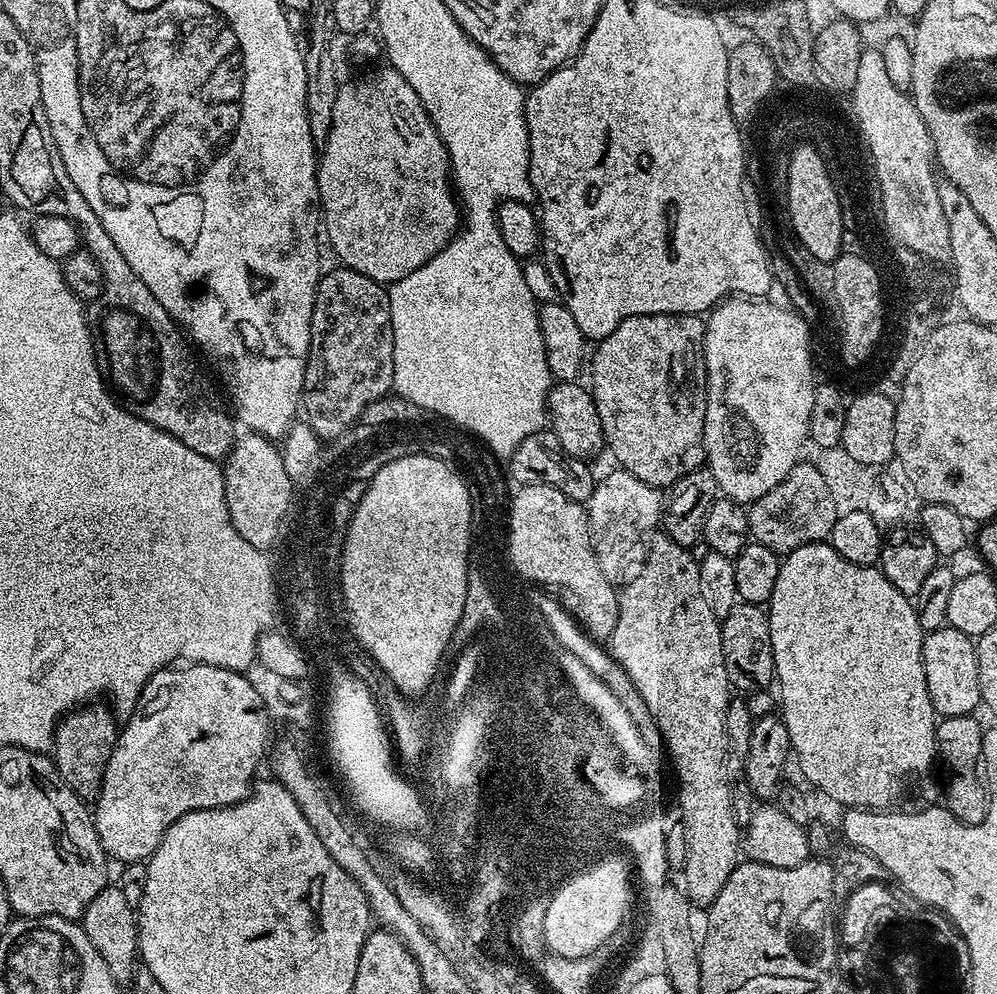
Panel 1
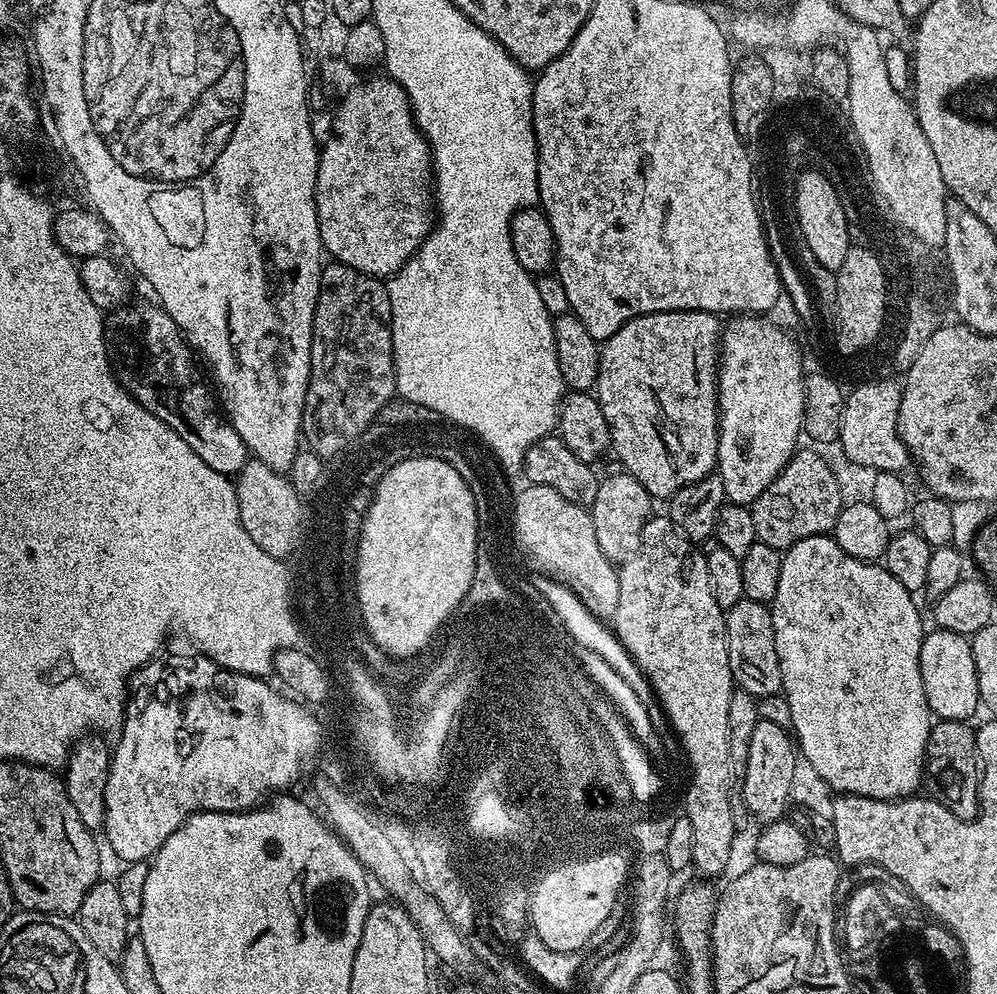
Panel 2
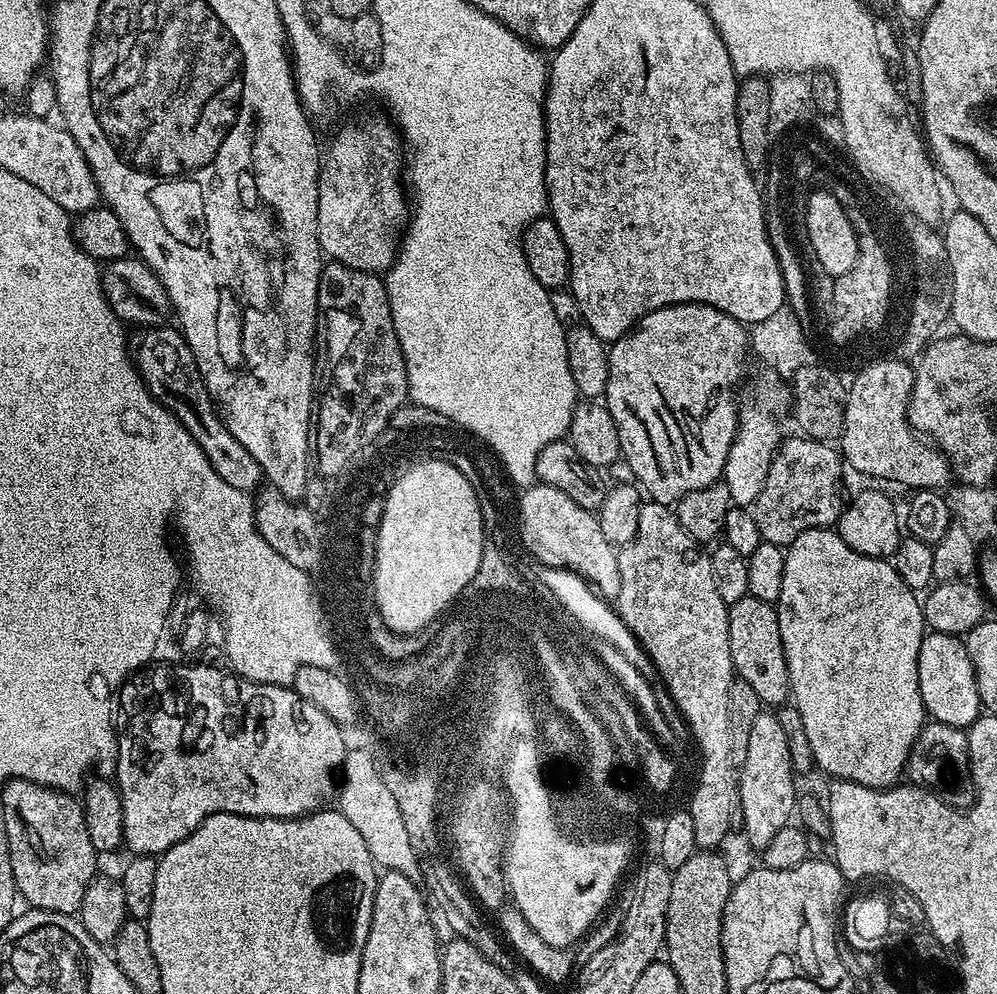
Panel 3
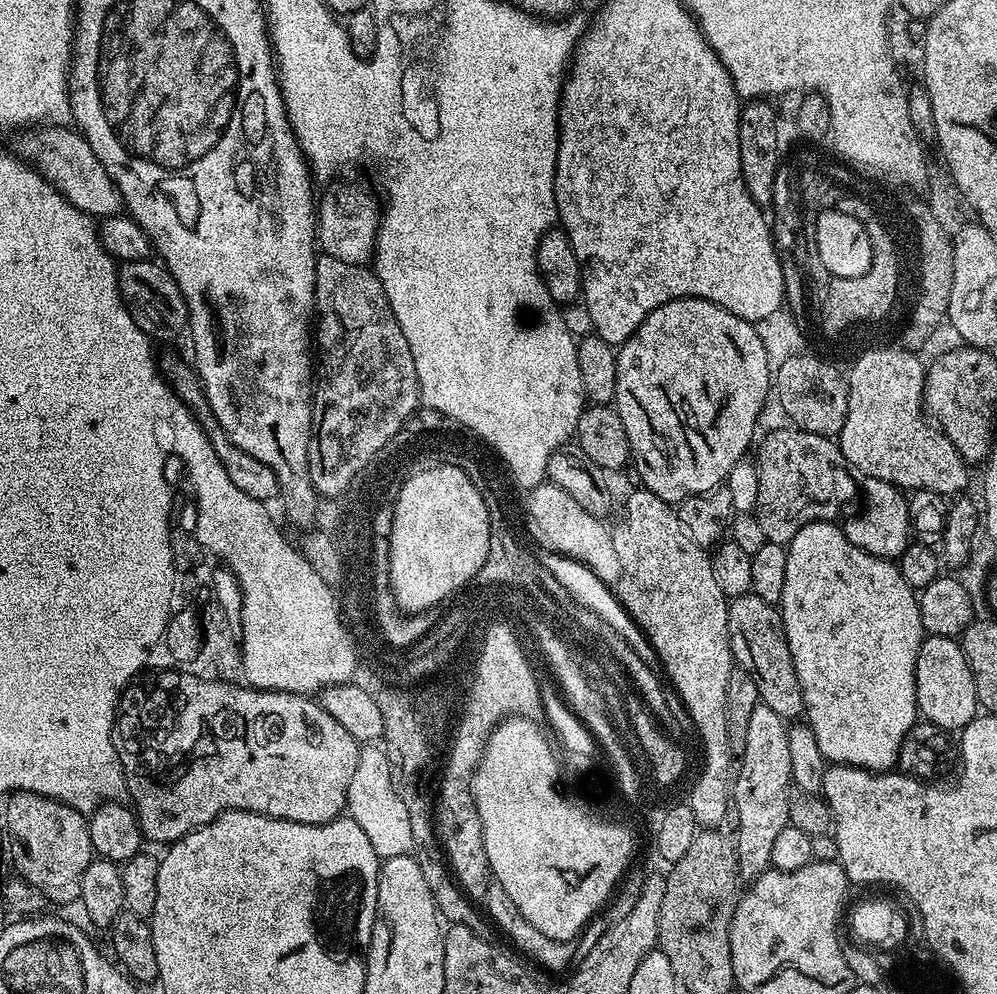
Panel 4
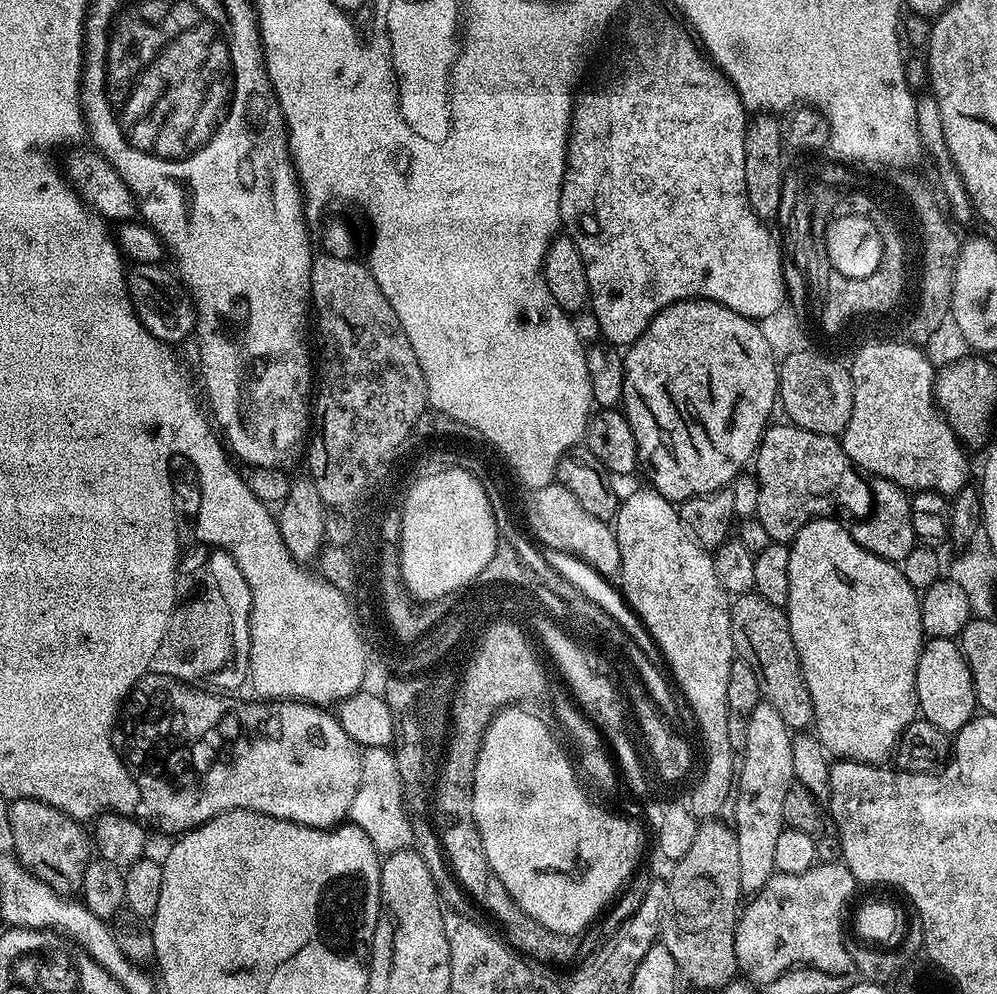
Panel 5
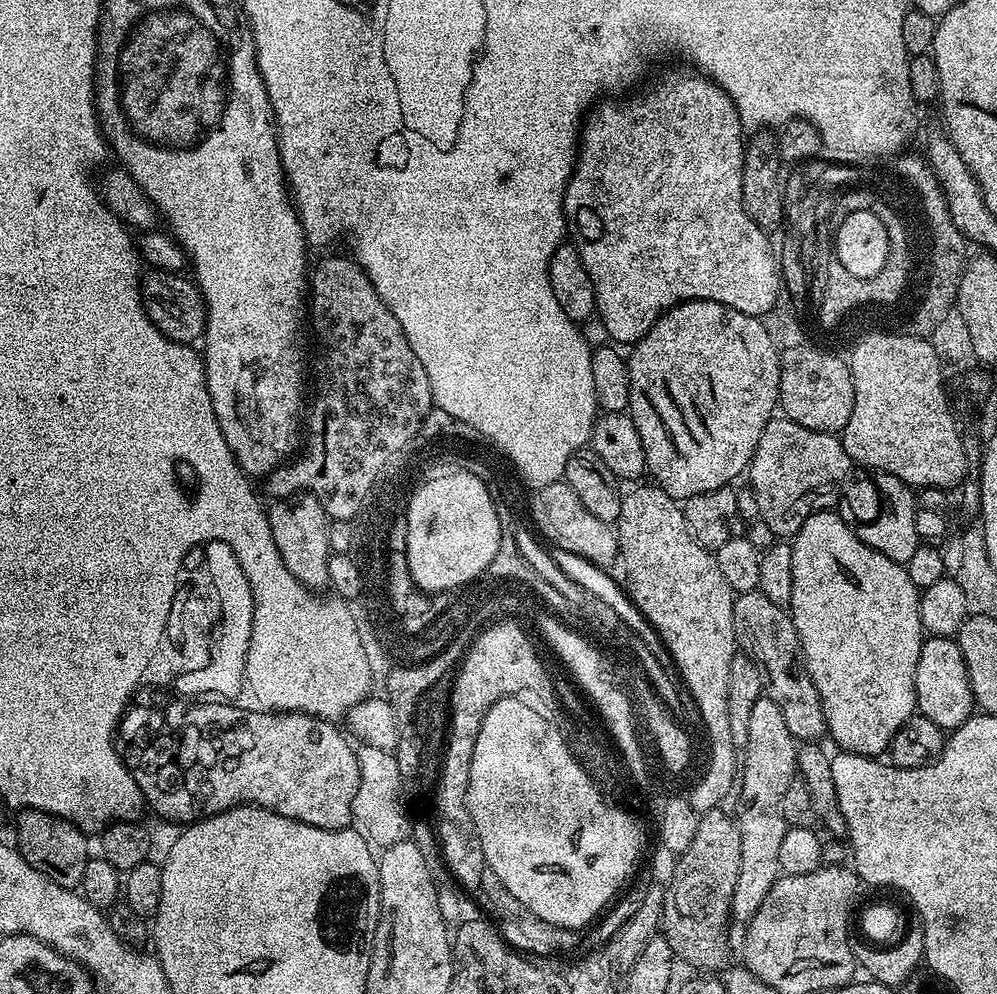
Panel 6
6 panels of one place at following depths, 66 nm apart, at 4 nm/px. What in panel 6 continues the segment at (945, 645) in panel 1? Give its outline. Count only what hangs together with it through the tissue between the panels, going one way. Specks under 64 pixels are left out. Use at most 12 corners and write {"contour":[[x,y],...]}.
{"contour":[[928,636],[918,654],[916,707],[939,728],[973,715],[955,639]]}

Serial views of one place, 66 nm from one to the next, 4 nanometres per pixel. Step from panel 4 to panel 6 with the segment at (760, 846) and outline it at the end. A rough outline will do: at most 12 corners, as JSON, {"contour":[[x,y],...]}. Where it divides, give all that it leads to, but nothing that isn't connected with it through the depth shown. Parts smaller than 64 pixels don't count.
{"contour":[[769,696],[742,750],[742,850],[732,904],[762,906],[782,875],[782,802],[798,741]]}

